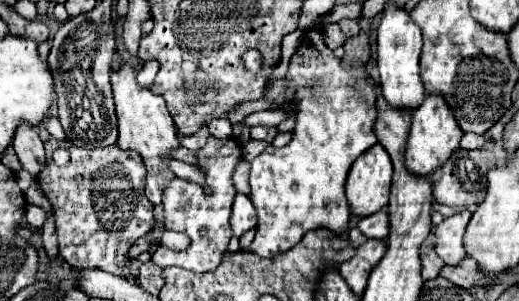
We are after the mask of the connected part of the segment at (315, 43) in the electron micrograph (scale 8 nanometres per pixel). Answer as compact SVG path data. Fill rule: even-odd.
M310 28L310 30L304 32L304 40L298 44L296 52L294 52L292 58L290 58L286 76L282 76L282 78L278 78L278 80L268 78L268 86L266 86L266 90L264 90L264 98L270 100L270 102L274 102L274 100L276 100L278 96L282 96L282 94L290 96L290 98L292 98L292 104L294 104L292 116L296 118L296 126L294 126L294 130L292 130L292 140L290 140L284 148L266 148L260 156L256 156L256 158L250 162L250 196L248 196L248 198L252 200L252 204L254 204L254 208L256 208L256 214L258 214L256 238L254 238L252 246L250 246L252 252L256 252L256 254L262 256L262 258L270 258L270 256L276 256L276 254L280 254L280 252L284 252L284 250L290 250L308 230L314 230L314 228L330 228L332 232L342 234L342 232L348 228L348 222L350 222L350 204L348 204L346 194L344 194L344 184L346 184L348 170L350 170L352 162L354 162L362 152L366 152L370 146L374 146L374 144L378 142L376 136L374 136L374 130L372 130L374 120L376 120L376 90L374 90L374 88L376 88L376 84L374 84L374 80L370 78L370 74L366 72L364 66L344 66L344 64L342 64L342 58L338 58L338 56L324 44L324 36L322 36L322 30L320 30L320 28Z

